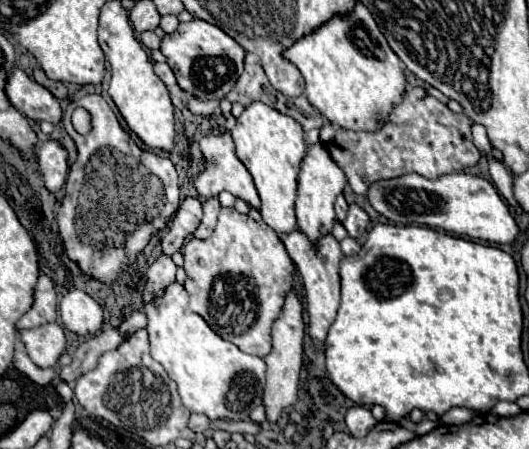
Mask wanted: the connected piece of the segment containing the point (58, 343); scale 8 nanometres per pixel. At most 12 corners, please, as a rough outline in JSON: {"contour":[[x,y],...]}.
{"contour":[[55,322],[17,330],[25,352],[39,368],[57,366],[65,350]]}

